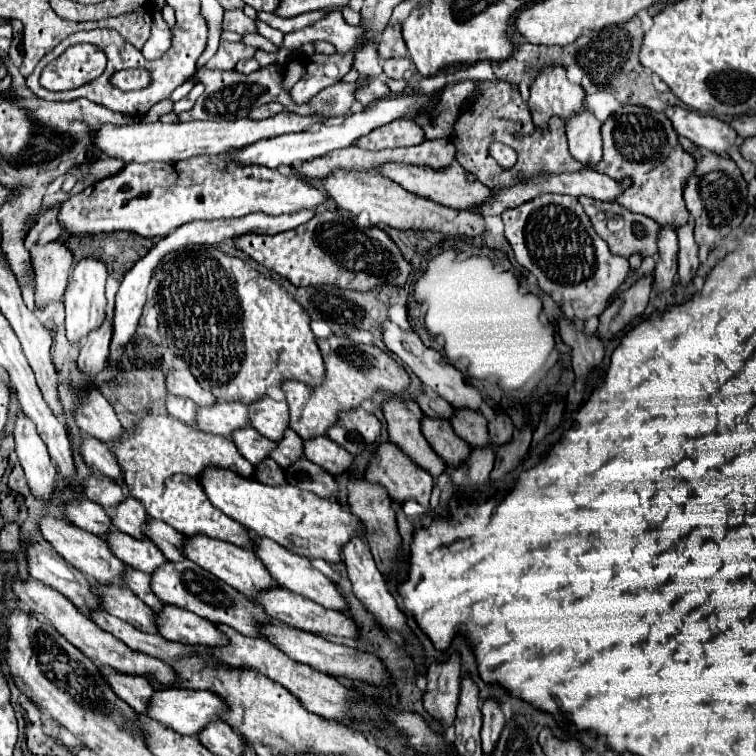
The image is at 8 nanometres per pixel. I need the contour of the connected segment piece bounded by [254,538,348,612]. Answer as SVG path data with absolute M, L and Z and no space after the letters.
M256 538L256 548L254 548L256 556L264 562L264 566L270 570L270 574L276 578L276 582L288 590L292 590L294 594L302 594L306 596L308 600L314 600L318 602L320 606L324 608L330 608L330 610L338 610L338 612L344 612L348 610L348 602L344 600L344 596L338 592L336 584L326 578L322 572L318 572L308 558L304 556L298 556L290 550L284 550L282 546L278 546L278 542L270 542L268 538Z

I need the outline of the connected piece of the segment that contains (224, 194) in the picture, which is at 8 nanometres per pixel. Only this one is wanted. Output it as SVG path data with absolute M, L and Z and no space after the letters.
M194 156L182 162L126 164L118 174L62 202L58 206L58 224L64 236L124 230L146 238L164 238L178 226L194 220L240 218L254 212L270 216L294 214L298 210L320 210L326 200L326 190L314 188L294 176L284 176L264 166L240 166L220 156Z

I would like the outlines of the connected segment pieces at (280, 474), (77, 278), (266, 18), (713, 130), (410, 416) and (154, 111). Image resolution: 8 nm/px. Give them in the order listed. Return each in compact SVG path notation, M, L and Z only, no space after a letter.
M268 458L256 468L256 480L262 484L270 484L270 486L284 486L286 484L286 472L274 460Z
M84 258L72 270L72 280L64 292L64 306L66 306L66 336L70 342L82 342L90 330L96 330L106 320L108 302L104 296L106 286L106 266L100 260Z
M316 10L316 12L310 12L310 14L300 14L300 16L294 16L294 18L280 18L276 14L270 14L270 12L258 12L258 20L266 22L268 26L288 34L292 30L300 30L300 28L306 28L314 22L318 22L322 16L326 16L330 10Z
M668 108L666 116L672 120L680 136L686 136L700 148L714 150L714 154L726 156L728 150L736 144L736 130L716 116L698 114L684 108Z
M392 398L382 404L382 412L388 424L390 440L404 452L416 466L422 466L432 478L438 478L446 464L444 460L430 448L422 434L422 410L414 400Z
M166 99L158 104L155 104L147 114L142 117L142 121L144 122L155 122L160 119L162 115L168 114L172 111L173 102Z

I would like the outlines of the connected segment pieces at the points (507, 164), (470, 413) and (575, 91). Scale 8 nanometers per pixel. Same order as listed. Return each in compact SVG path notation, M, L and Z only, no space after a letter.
M494 142L490 146L490 154L494 156L494 160L502 166L502 168L512 168L516 164L516 152L506 146L506 144L500 144L500 142Z
M456 410L450 420L454 432L472 448L488 448L488 420L474 410Z
M562 66L544 70L530 86L528 100L536 128L544 130L554 116L568 122L574 114L586 110L584 96L584 88L572 84Z

